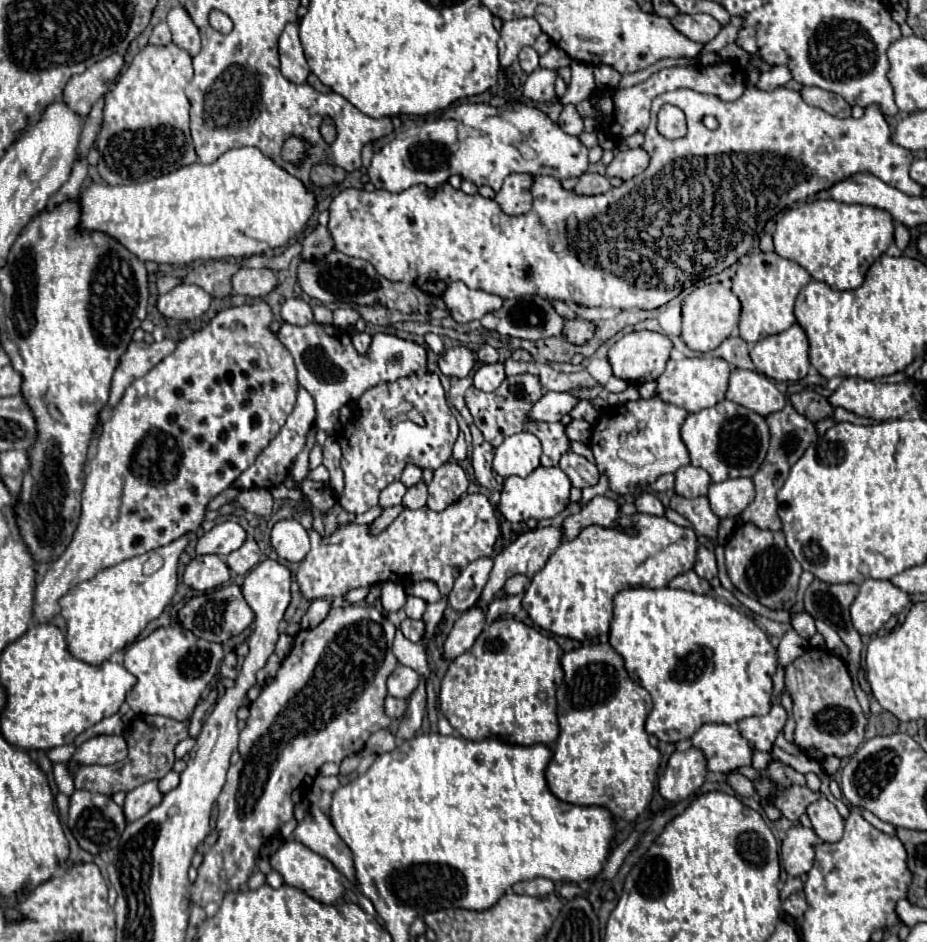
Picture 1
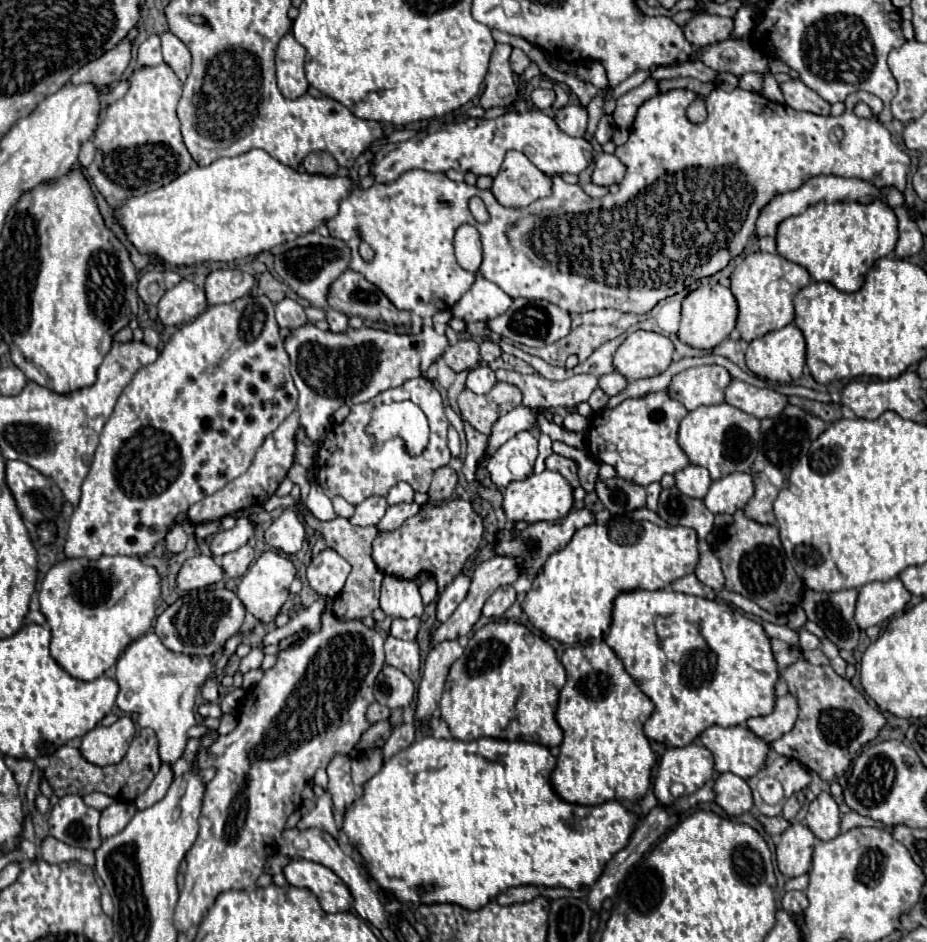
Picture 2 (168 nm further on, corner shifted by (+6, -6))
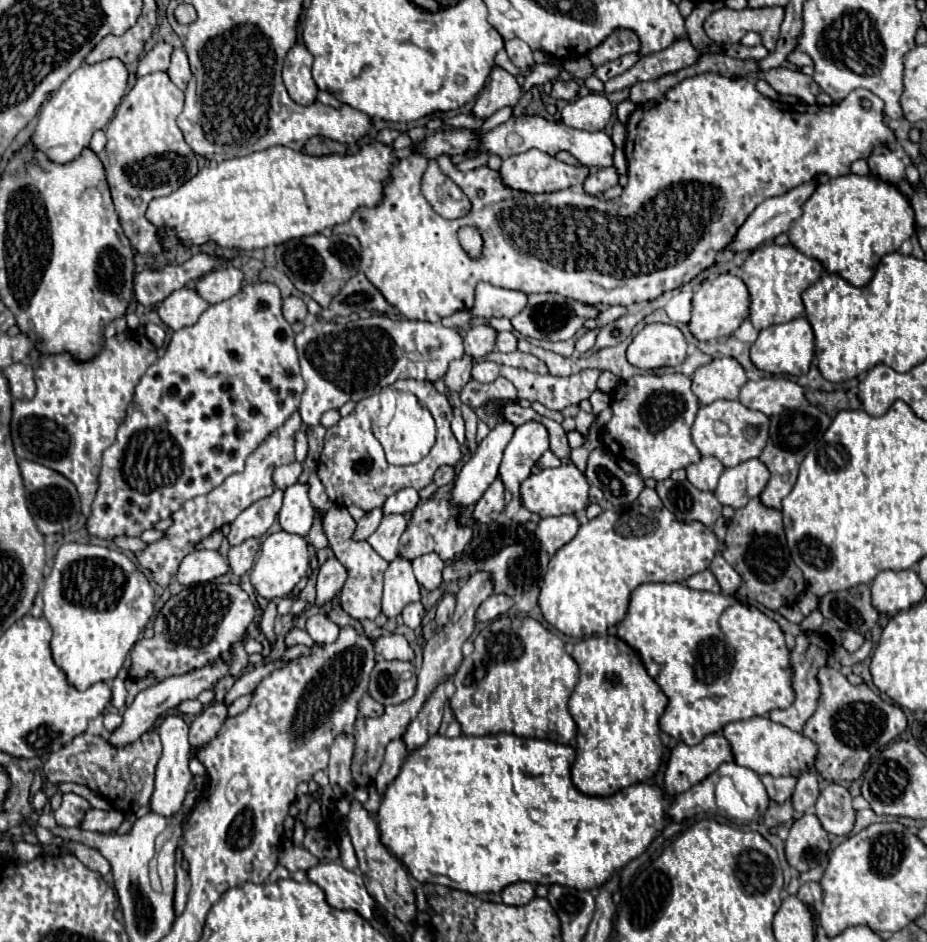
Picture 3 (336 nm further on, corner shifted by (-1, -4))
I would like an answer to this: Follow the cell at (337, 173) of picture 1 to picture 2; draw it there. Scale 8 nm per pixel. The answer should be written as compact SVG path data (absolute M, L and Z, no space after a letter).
M311 152L303 160L301 166L305 168L305 172L309 172L309 174L321 174L321 176L335 176L337 170L339 170L335 158L331 154L327 154L327 152Z

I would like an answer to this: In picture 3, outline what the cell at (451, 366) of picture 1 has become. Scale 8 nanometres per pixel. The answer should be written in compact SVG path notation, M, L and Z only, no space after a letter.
M490 324L472 326L464 338L464 350L474 360L484 358L488 352L492 352L494 344L496 344L496 330Z

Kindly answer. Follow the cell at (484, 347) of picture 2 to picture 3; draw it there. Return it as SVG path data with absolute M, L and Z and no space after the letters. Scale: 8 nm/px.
M498 332L496 338L496 350L500 352L514 352L516 350L516 336L512 332Z

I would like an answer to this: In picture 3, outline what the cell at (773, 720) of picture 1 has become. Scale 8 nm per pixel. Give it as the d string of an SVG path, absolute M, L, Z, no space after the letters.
M800 632L796 636L796 646L792 650L792 670L794 670L792 686L794 686L794 692L796 692L796 700L786 710L772 710L768 714L770 720L788 726L794 732L802 732L806 720L814 714L818 698L820 698L820 684L818 684L816 674L818 674L818 670L822 666L826 666L830 656L832 656L832 642L830 642L830 638L826 634L822 634L822 632Z

